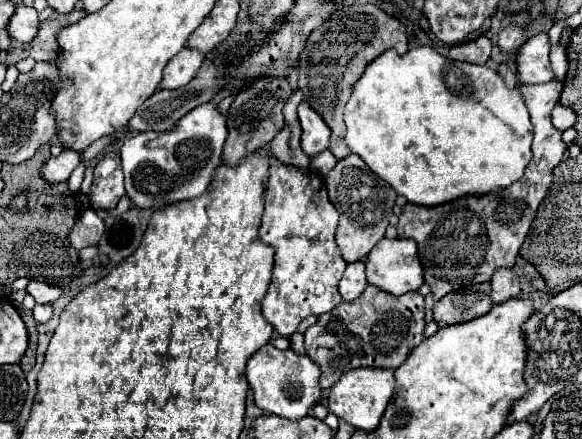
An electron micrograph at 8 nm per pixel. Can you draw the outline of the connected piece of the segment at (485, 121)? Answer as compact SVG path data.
M415 47L405 55L397 55L395 49L381 53L357 81L353 97L345 105L345 125L351 153L359 155L409 203L425 207L509 187L533 157L533 125L519 89L509 89L501 75L487 65L451 61L431 47Z

